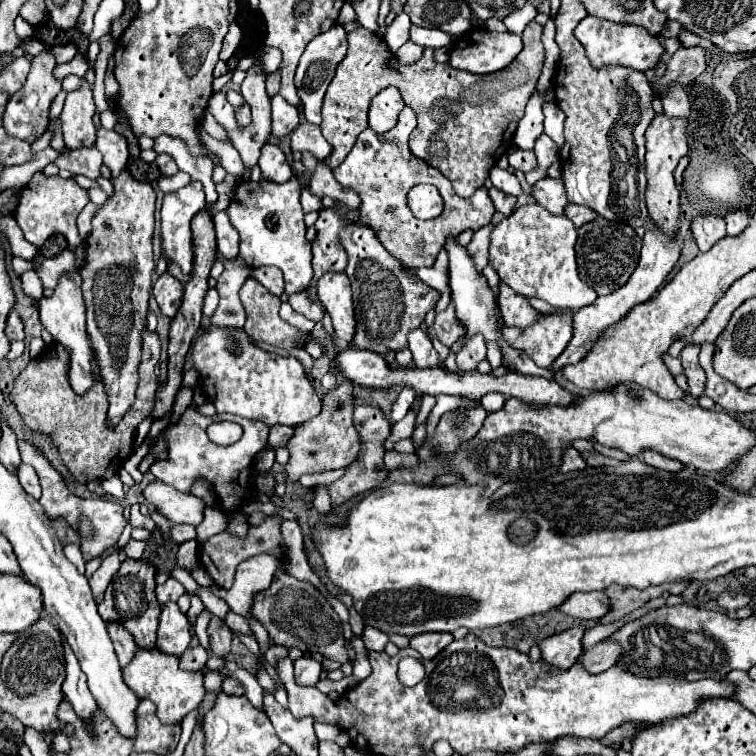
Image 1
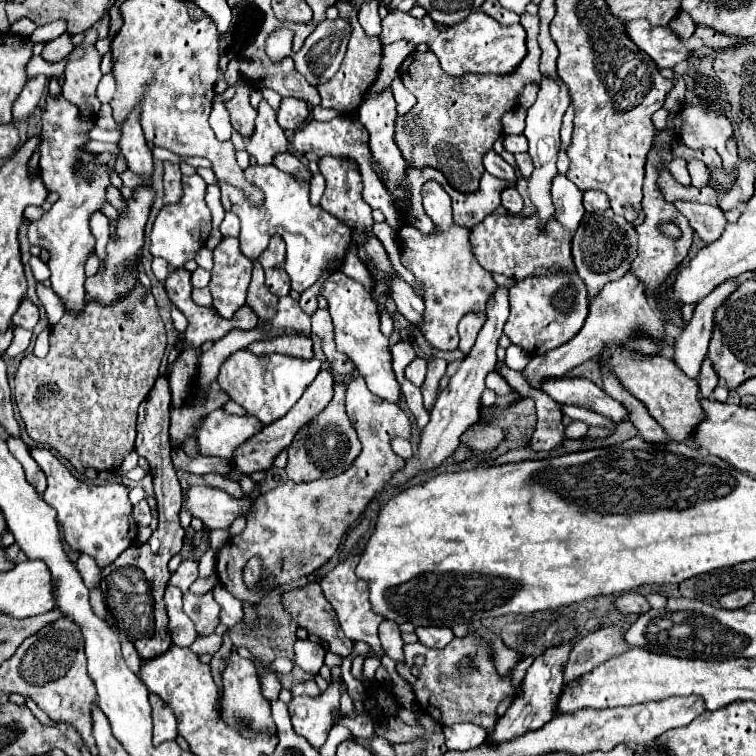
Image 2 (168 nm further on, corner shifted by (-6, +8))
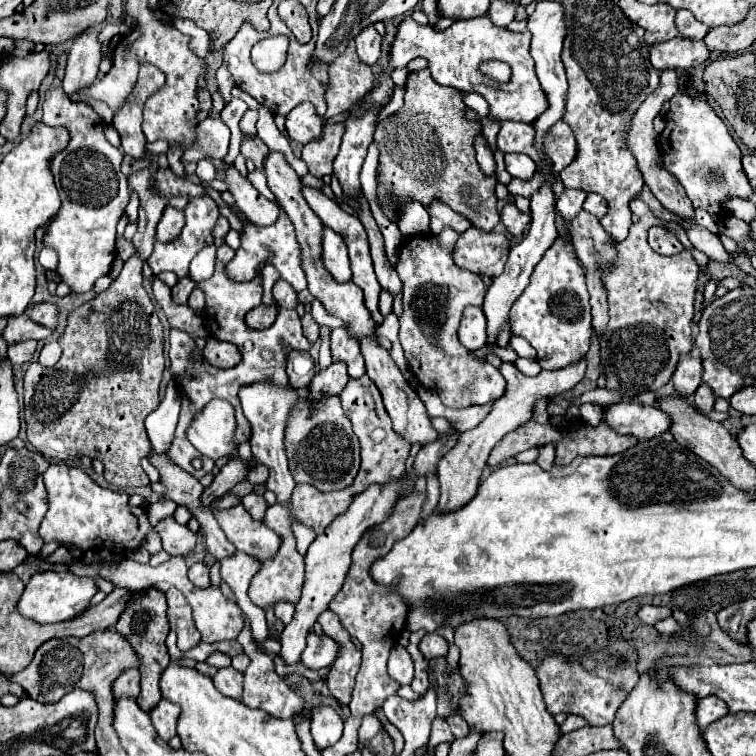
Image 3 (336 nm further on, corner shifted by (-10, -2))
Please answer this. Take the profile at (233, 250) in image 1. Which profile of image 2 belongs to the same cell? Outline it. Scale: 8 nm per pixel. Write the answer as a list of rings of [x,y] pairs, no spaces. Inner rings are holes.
[[[225,212],[225,218],[219,226],[223,236],[239,236],[239,218],[233,212]]]

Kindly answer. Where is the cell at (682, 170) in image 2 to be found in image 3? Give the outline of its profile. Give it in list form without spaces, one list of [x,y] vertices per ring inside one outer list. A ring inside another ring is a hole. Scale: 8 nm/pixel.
[[[677,92],[671,98],[671,108],[667,112],[667,126],[659,134],[663,166],[683,184],[693,208],[707,210],[715,222],[723,218],[725,202],[731,198],[751,198],[753,188],[741,166],[741,150],[729,134],[723,120],[713,112],[713,108],[695,96]]]

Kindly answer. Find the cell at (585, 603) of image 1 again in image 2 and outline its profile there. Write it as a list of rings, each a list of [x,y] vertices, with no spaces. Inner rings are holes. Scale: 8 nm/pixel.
[[[627,592],[627,594],[621,594],[615,598],[615,608],[623,614],[645,614],[651,606],[649,602],[645,600],[643,594],[637,594],[637,592]]]

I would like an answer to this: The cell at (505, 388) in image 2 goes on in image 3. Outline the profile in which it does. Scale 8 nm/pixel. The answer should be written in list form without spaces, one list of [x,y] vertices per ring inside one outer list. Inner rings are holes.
[[[443,230],[437,242],[415,236],[403,240],[399,248],[397,274],[403,282],[403,314],[399,316],[399,342],[405,358],[417,376],[417,380],[435,390],[449,408],[467,408],[473,404],[491,404],[505,392],[505,378],[495,366],[487,366],[467,350],[459,338],[457,328],[461,312],[467,304],[483,304],[485,284],[483,280],[451,262],[451,244],[459,234],[455,230]]]

